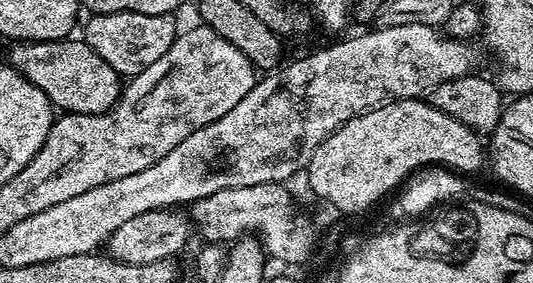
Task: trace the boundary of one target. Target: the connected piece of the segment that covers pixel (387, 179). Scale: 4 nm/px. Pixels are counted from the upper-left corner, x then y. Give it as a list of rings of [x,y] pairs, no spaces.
[[[425,99],[397,100],[368,110],[340,126],[312,154],[310,163],[304,169],[304,176],[310,179],[310,188],[326,204],[338,212],[366,212],[381,196],[393,193],[411,174],[427,166],[441,166],[459,174],[474,172],[484,164],[484,144],[479,133],[473,132],[456,118],[448,118],[436,106]]]

